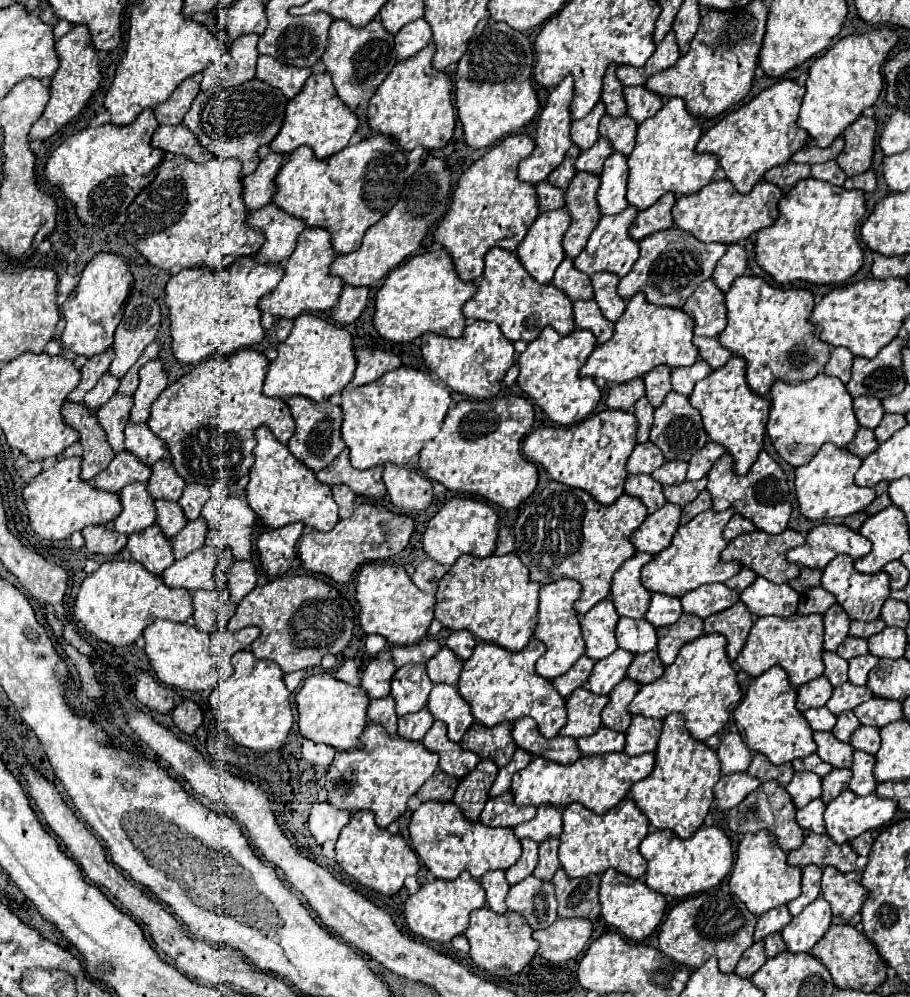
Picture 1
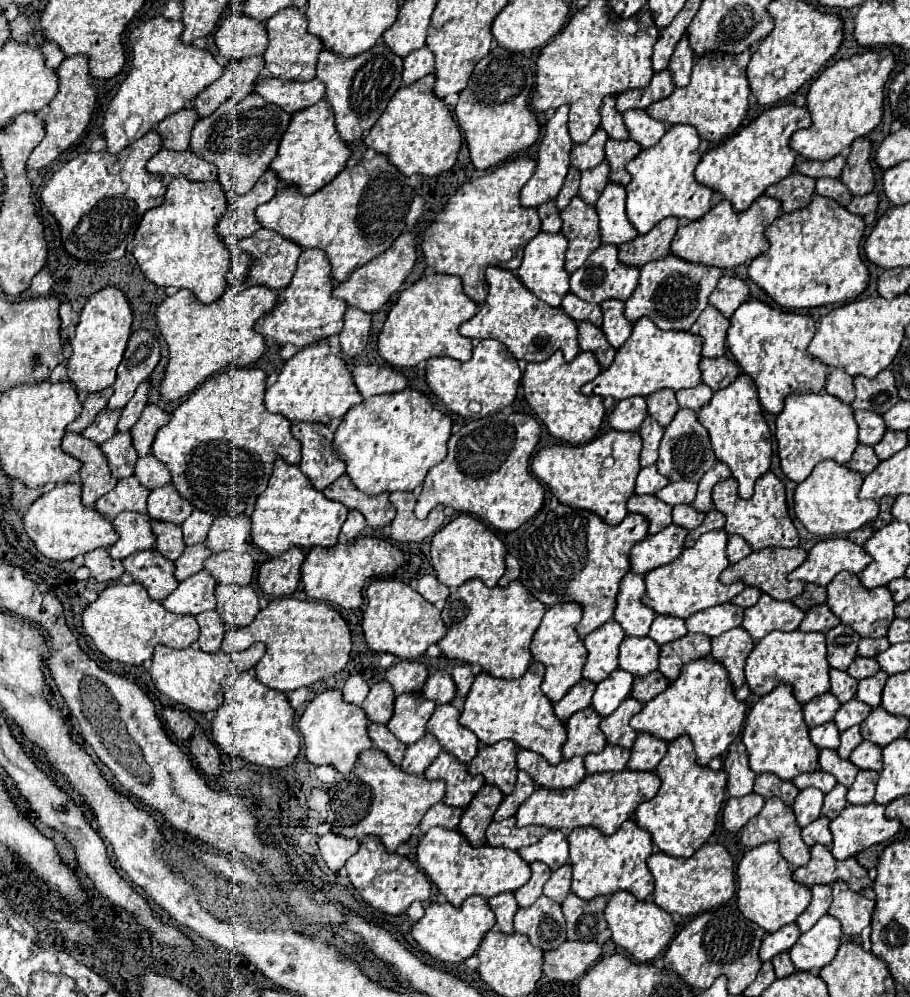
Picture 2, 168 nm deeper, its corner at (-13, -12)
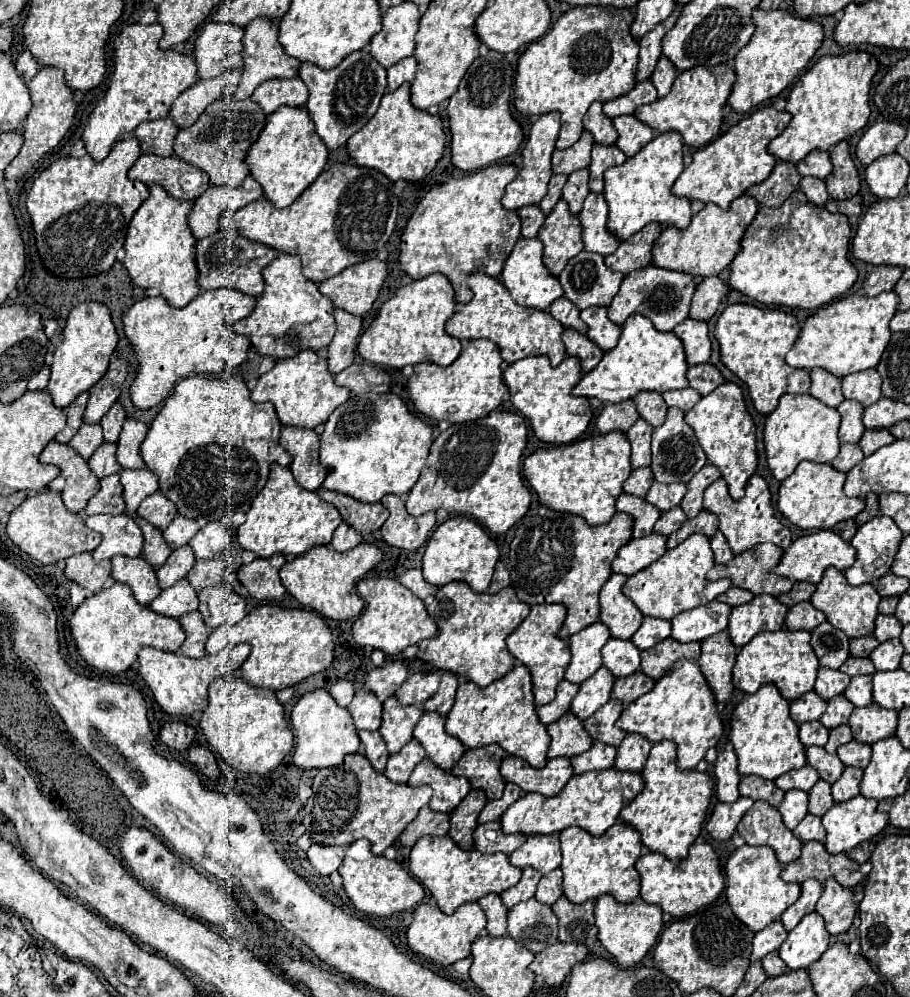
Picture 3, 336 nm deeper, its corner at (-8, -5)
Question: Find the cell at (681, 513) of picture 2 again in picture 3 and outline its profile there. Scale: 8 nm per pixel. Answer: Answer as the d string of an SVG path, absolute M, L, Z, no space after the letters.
M680 507L668 509L668 511L666 511L666 513L662 513L662 515L660 515L660 519L656 521L654 531L656 531L656 533L670 535L672 531L680 529L680 527L682 527L682 523L684 523L686 519L688 519L688 517L686 517L686 513L684 513Z

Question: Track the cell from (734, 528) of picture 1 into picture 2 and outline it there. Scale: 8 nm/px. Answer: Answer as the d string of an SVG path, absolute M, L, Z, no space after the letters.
M729 536L729 540L731 542L727 542L727 558L731 564L739 562L741 558L745 558L751 552L751 546L747 546L741 536Z

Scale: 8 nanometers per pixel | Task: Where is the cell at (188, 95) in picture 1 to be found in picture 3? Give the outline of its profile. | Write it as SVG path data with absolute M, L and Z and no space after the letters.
M172 117L144 121L136 127L136 137L142 143L142 153L156 153L168 157L174 153L174 137L178 135L178 125L174 125Z

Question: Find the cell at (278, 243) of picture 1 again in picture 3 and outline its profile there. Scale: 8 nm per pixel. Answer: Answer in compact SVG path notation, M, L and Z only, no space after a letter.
M222 229L210 237L200 239L196 247L198 247L196 265L200 273L198 283L202 289L228 287L228 289L240 289L254 297L258 297L264 289L262 269L278 257L276 249L270 249L268 245L258 245L258 241L246 241L238 231L228 231L228 229Z

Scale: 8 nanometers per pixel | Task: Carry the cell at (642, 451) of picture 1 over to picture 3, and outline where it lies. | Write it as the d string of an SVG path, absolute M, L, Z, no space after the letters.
M642 467L642 469L634 469L630 473L630 477L624 483L624 491L644 497L644 493L650 489L650 485L654 483L654 473L650 467Z

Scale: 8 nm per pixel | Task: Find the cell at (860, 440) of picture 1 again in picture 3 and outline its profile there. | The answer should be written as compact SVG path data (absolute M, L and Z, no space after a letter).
M842 443L838 457L830 463L834 469L848 473L854 465L858 465L864 459L864 453L858 443Z

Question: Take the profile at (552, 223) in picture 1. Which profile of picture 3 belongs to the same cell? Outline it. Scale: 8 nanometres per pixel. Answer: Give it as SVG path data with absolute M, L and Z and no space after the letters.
M520 237L518 243L514 245L510 257L506 259L504 263L504 269L502 269L502 283L506 285L506 289L510 291L512 299L518 303L518 305L524 305L524 307L532 307L532 309L548 309L550 303L558 297L562 297L562 285L558 281L558 277L554 277L544 261L542 261L542 241L538 237L534 239L526 239L526 237Z

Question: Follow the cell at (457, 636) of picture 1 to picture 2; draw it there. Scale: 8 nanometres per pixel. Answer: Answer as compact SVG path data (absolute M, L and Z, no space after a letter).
M455 664L453 668L453 680L455 680L455 686L457 686L457 694L455 694L455 700L457 698L465 698L475 676L473 676L473 668L467 668L467 664Z

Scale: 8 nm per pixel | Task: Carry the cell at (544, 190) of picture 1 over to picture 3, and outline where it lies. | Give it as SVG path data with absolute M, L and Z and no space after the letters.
M526 205L518 209L518 215L522 219L522 235L524 237L536 237L546 215L538 209L538 205Z

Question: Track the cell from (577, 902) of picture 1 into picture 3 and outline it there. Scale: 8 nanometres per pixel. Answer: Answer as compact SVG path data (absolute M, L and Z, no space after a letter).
M560 897L552 905L552 911L560 921L560 933L558 933L560 941L584 943L588 947L594 945L598 935L598 927L594 923L594 901L574 905L572 901L566 901L566 897Z

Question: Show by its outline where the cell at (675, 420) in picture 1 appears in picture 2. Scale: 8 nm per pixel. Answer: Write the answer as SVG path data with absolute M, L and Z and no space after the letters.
M681 408L675 414L673 422L665 428L663 440L659 444L659 460L657 460L659 474L663 474L669 482L677 482L677 480L697 482L709 468L715 466L715 462L717 462L717 458L711 452L707 430L697 422L697 414Z

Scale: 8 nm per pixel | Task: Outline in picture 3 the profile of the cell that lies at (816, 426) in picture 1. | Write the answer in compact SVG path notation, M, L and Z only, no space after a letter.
M810 393L806 395L782 395L778 407L768 415L764 429L764 445L768 465L778 481L788 479L800 461L830 463L840 453L838 441L840 417L838 411L824 405Z

